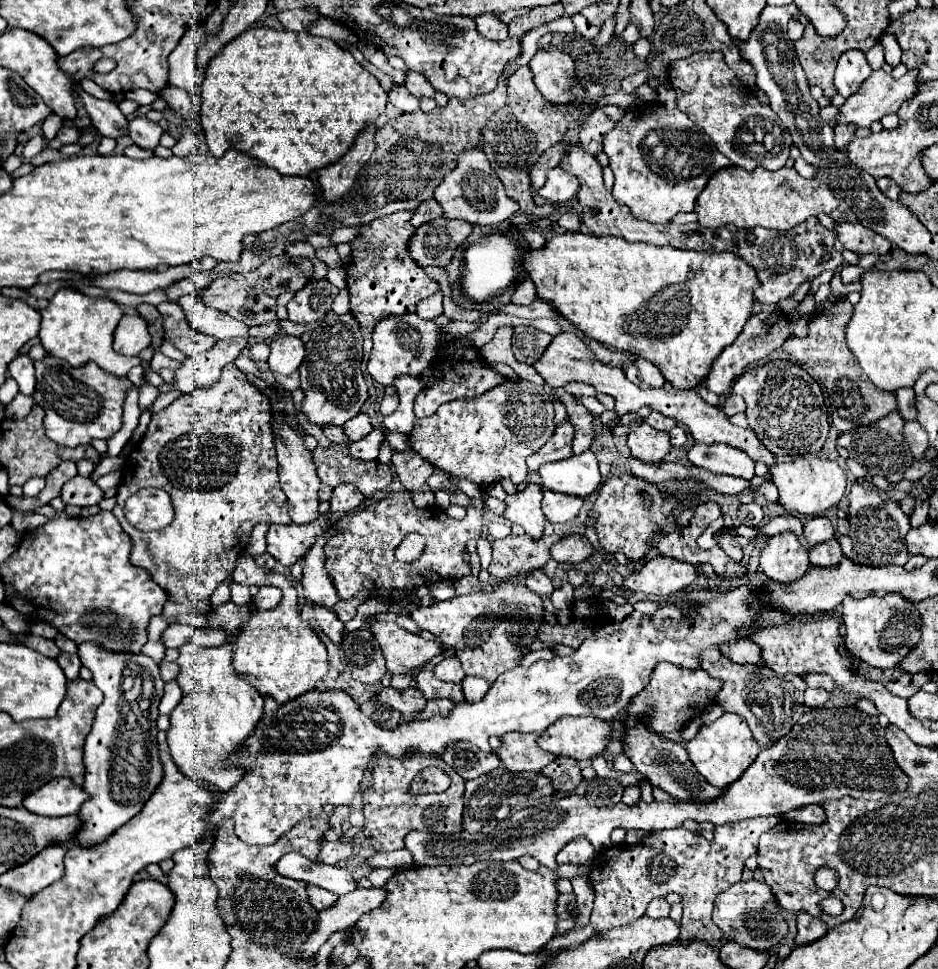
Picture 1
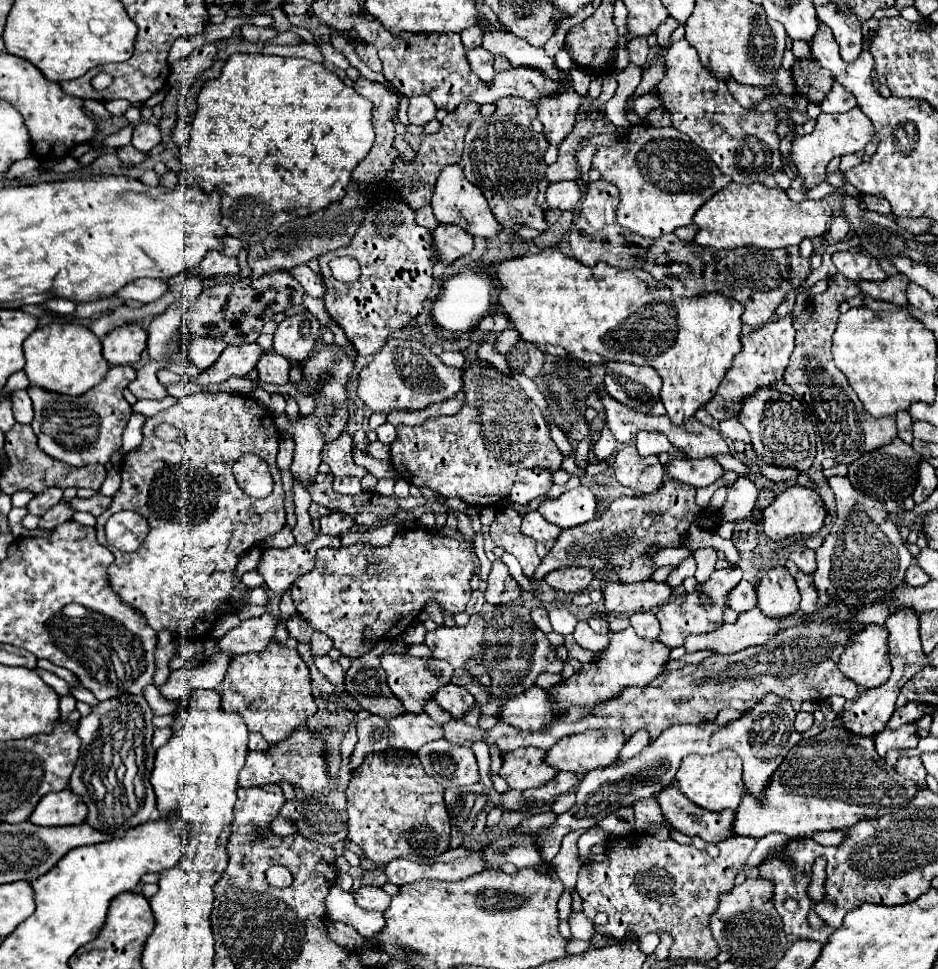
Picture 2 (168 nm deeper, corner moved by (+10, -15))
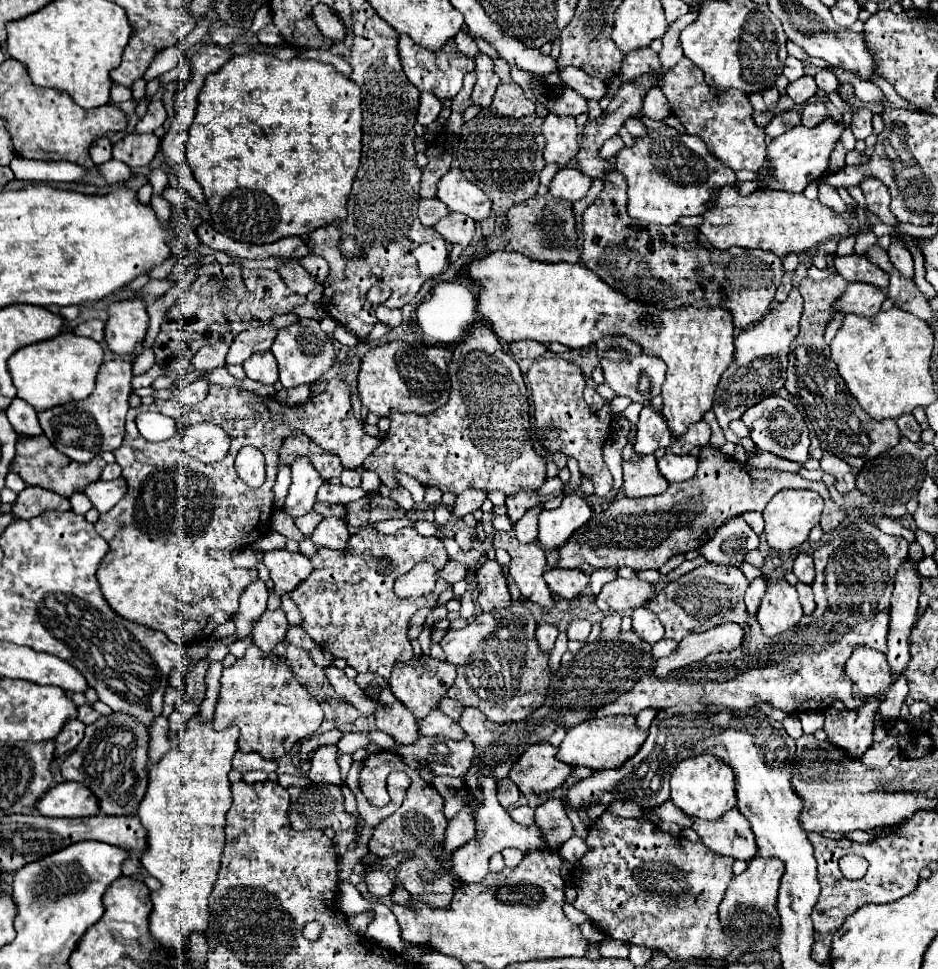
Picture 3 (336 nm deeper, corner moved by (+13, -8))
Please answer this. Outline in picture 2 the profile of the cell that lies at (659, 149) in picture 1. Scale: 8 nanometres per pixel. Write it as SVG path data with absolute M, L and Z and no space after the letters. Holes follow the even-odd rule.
M651 124L631 126L615 146L599 148L591 160L601 178L619 190L617 222L645 238L659 238L679 226L689 226L693 214L731 178L689 136L675 128L655 128Z

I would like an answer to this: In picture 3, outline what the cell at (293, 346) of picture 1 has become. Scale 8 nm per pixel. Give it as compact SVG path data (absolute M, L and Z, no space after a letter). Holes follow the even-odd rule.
M270 351L256 353L242 367L246 371L246 377L252 381L260 381L266 385L274 385L278 381L278 363L274 361L274 355Z

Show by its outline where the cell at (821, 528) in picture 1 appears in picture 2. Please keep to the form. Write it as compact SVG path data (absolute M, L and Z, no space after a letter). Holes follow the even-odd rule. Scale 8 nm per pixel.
M797 548L789 554L789 558L799 566L801 572L815 572L817 568L817 560L815 560L815 550L809 550L809 548Z

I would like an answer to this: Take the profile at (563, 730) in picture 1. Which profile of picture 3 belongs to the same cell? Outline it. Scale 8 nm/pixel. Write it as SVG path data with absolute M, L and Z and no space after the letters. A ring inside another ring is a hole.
M632 715L588 719L566 731L566 739L558 749L558 759L566 761L568 765L584 765L590 769L618 769L638 753L646 737L648 731L640 731L636 725L636 717Z

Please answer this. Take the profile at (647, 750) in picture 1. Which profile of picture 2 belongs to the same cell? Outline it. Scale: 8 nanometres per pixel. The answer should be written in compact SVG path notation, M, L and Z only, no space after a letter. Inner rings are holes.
M677 784L665 786L655 798L661 806L663 816L687 836L701 836L705 842L719 842L733 834L729 832L729 824L733 822L733 810L709 812L683 796Z

